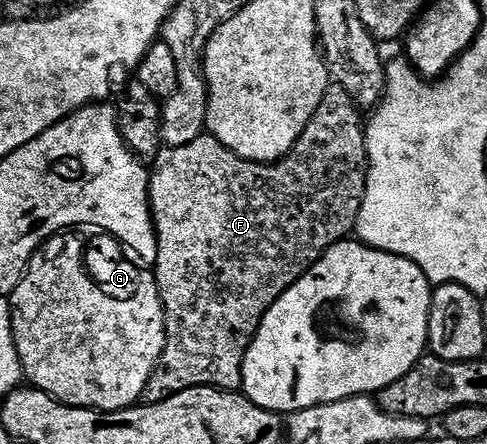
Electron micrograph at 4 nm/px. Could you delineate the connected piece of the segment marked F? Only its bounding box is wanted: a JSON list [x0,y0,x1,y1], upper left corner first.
[142,88,368,406]

